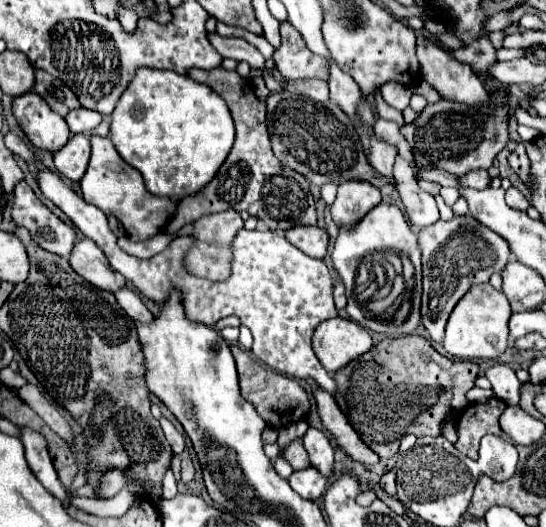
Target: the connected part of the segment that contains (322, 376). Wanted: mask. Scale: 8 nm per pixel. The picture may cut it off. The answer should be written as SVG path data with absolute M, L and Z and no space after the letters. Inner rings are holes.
M49 169L39 171L39 187L47 199L51 199L73 223L75 227L89 239L93 239L103 253L107 255L111 267L119 271L123 277L133 281L133 285L149 299L161 303L167 291L175 285L183 291L183 305L189 319L197 319L205 325L215 327L215 323L223 317L237 315L245 327L253 333L253 355L261 359L271 369L315 383L323 391L335 397L335 379L323 369L319 359L313 353L311 337L321 321L333 319L337 309L333 305L333 283L327 265L321 259L313 259L293 247L283 235L273 233L271 229L239 229L233 239L233 259L231 259L231 277L225 281L209 281L191 275L185 269L185 253L189 253L195 239L191 235L177 237L173 243L151 259L137 259L119 249L115 235L107 225L105 213L89 205L83 197L79 197L69 185L61 181L57 173Z

